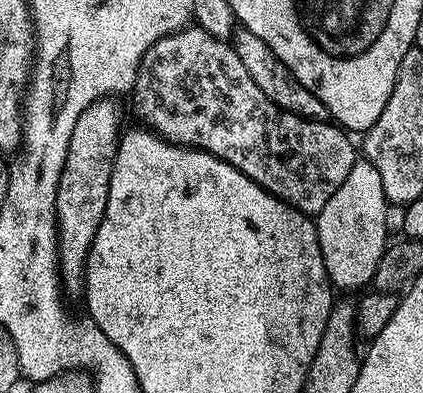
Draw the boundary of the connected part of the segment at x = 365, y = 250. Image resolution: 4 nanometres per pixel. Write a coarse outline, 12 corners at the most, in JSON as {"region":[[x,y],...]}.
{"region":[[359,159],[314,218],[336,290],[374,282],[389,244],[377,167]]}

